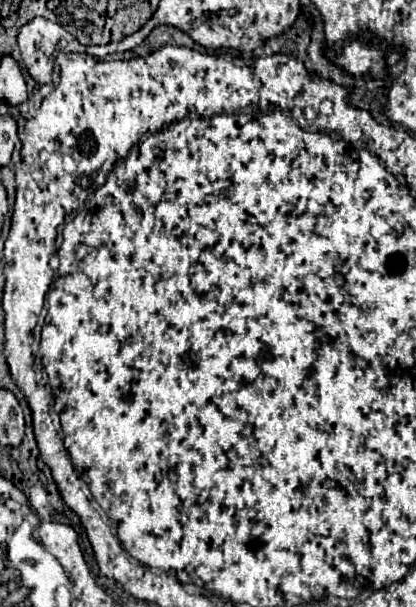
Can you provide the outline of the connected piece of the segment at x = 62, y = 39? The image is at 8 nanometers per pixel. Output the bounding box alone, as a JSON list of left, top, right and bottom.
[17,18,83,84]

